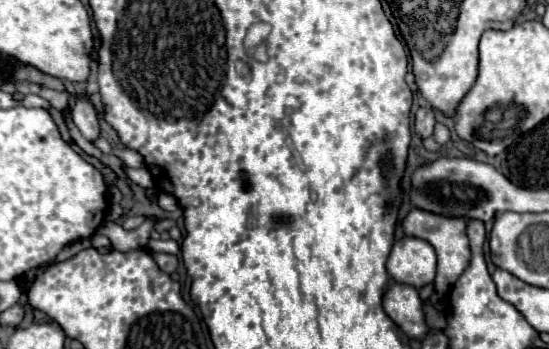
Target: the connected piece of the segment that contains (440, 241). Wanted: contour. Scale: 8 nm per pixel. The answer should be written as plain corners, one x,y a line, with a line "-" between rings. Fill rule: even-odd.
412,209
410,215
402,221
406,235
418,237
428,241
438,255
438,275
436,275
436,291
438,293
448,293
456,279
464,273
464,269
470,263
470,243
468,243
468,223
464,223
464,219
440,219
440,215
428,215
428,211
420,211
420,209

